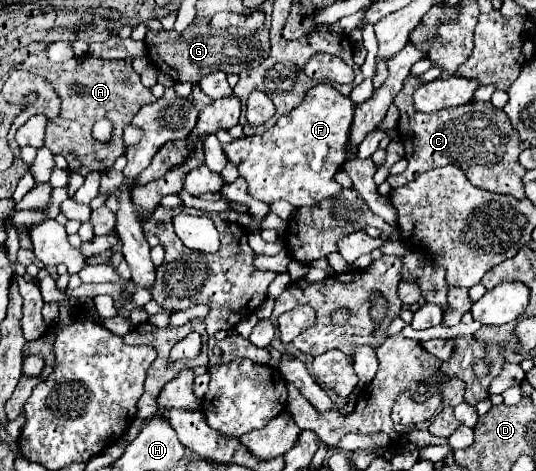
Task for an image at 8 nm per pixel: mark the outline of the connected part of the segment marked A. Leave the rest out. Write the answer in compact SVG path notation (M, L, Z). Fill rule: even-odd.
M39 52L37 56L27 58L17 68L23 68L31 74L45 78L53 86L55 94L57 94L57 86L65 86L57 94L61 100L61 112L57 118L47 122L45 146L53 154L65 156L69 168L83 176L87 176L89 172L109 170L115 158L125 154L125 146L121 140L123 126L133 120L133 116L139 112L141 106L155 102L155 96L151 94L151 90L141 84L139 74L125 60L101 60L85 54L81 58L71 58L63 64L51 64L45 52ZM99 118L107 118L115 122L115 136L105 144L95 140L91 134L91 128Z

